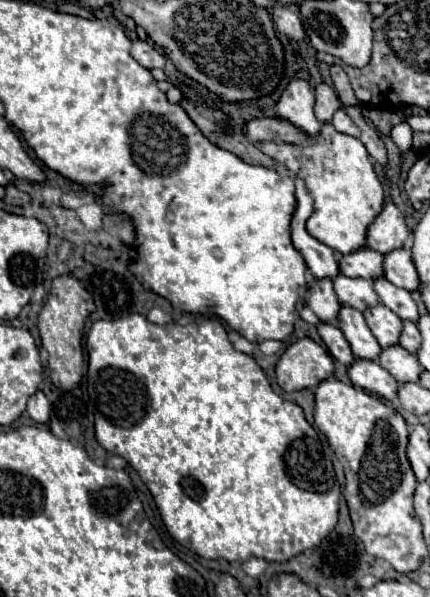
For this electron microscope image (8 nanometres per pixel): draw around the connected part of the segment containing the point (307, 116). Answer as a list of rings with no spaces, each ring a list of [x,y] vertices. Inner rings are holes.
[[[292,80],[284,94],[278,100],[276,116],[288,120],[302,132],[316,138],[320,134],[322,124],[314,116],[314,92],[308,82]]]

